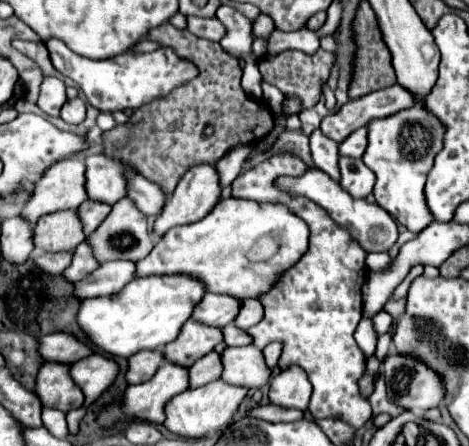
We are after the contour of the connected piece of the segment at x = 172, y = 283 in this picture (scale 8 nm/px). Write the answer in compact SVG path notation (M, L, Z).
M188 275L136 277L114 295L82 299L76 323L100 353L110 357L130 357L144 349L162 349L166 343L174 341L202 295L202 283Z

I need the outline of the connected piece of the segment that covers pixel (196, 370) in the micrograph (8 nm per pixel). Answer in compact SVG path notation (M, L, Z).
M210 351L208 355L204 355L202 359L198 359L190 369L190 389L194 387L202 387L214 379L220 377L222 373L222 363L220 363L220 355Z

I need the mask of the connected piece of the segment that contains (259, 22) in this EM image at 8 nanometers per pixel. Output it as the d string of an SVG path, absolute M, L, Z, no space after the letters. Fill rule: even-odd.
M260 13L258 19L254 21L254 35L260 37L260 39L268 39L274 29L276 29L274 21L268 15L264 15L264 13Z

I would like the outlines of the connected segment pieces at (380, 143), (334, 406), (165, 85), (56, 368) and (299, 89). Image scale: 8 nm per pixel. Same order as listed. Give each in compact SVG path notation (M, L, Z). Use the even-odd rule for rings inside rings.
M414 105L412 109L402 109L390 117L372 119L366 129L368 147L362 159L376 175L374 197L378 205L412 233L420 233L432 221L424 201L424 185L426 175L434 165L434 157L444 147L446 127L426 107Z
M274 153L270 155L266 161L262 161L260 165L240 173L234 183L232 183L232 197L236 199L250 199L256 203L282 203L286 205L294 215L298 215L300 219L304 219L310 227L310 247L308 251L300 257L298 263L294 263L290 269L286 269L286 273L282 273L278 277L278 281L274 283L276 287L272 287L270 291L258 295L258 301L264 307L264 317L260 323L256 323L254 327L248 329L248 335L252 337L252 345L258 349L264 349L268 343L278 341L282 343L282 355L278 361L280 370L285 370L291 365L298 365L308 373L308 379L312 381L312 399L310 399L310 413L314 415L314 419L340 419L344 423L348 423L350 427L358 429L362 427L370 417L372 417L372 409L368 399L364 399L360 395L358 389L358 379L364 373L364 365L366 359L362 355L362 351L358 349L356 341L354 341L354 329L360 323L360 309L362 309L362 295L360 295L360 285L366 277L366 251L344 231L340 229L322 207L318 207L316 203L304 199L304 197L288 197L282 195L272 181L278 175L292 175L292 177L300 177L308 171L308 165L294 153Z
M60 39L46 41L46 47L50 51L52 65L64 75L78 83L78 87L84 91L88 103L98 107L100 111L122 111L122 109L138 109L140 105L152 103L154 99L160 99L162 95L168 95L182 83L192 81L198 75L198 69L186 61L174 55L172 47L160 47L152 53L122 53L108 59L88 59L74 51L70 51Z
M44 363L40 367L34 393L44 407L60 409L64 413L84 405L82 389L70 379L68 365L60 363Z
M318 49L314 55L306 55L302 51L282 51L274 57L264 57L258 61L260 73L264 81L276 83L276 87L284 93L284 97L298 97L302 109L314 107L322 95L322 85L330 75L330 67L334 63L334 53Z

